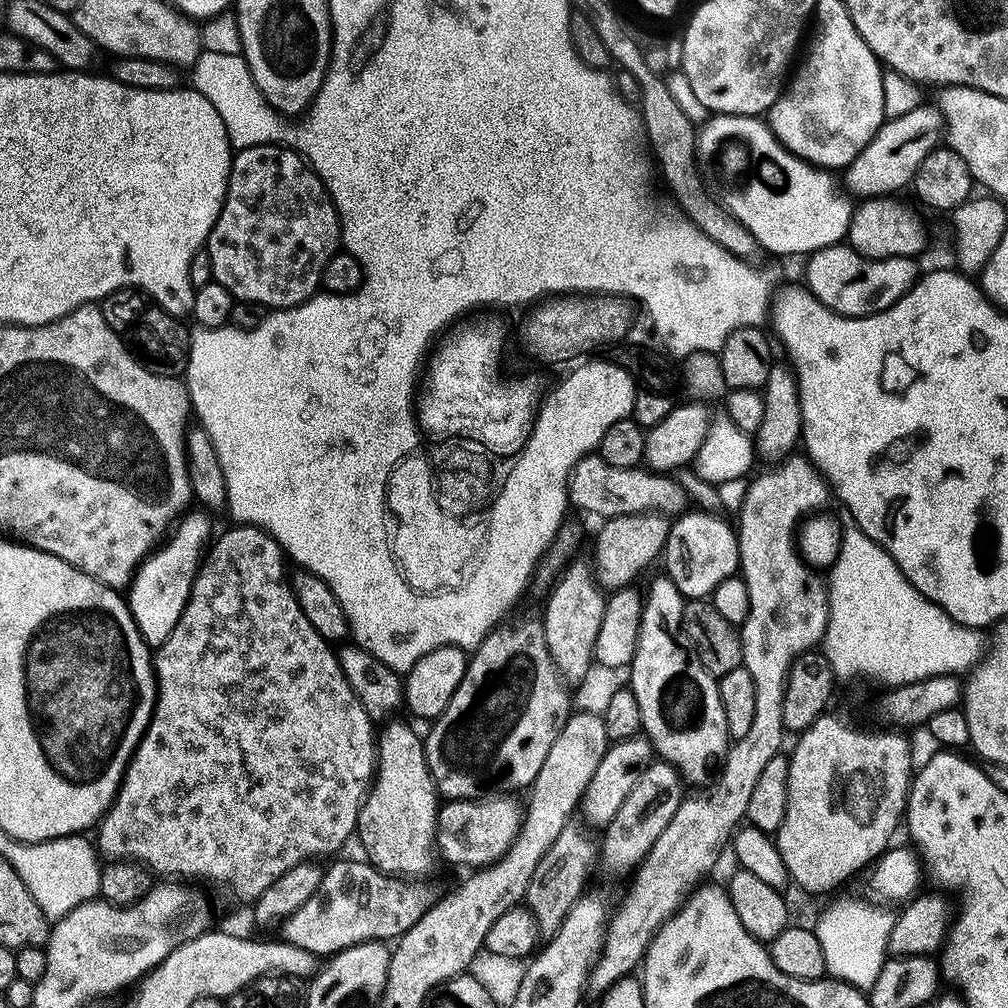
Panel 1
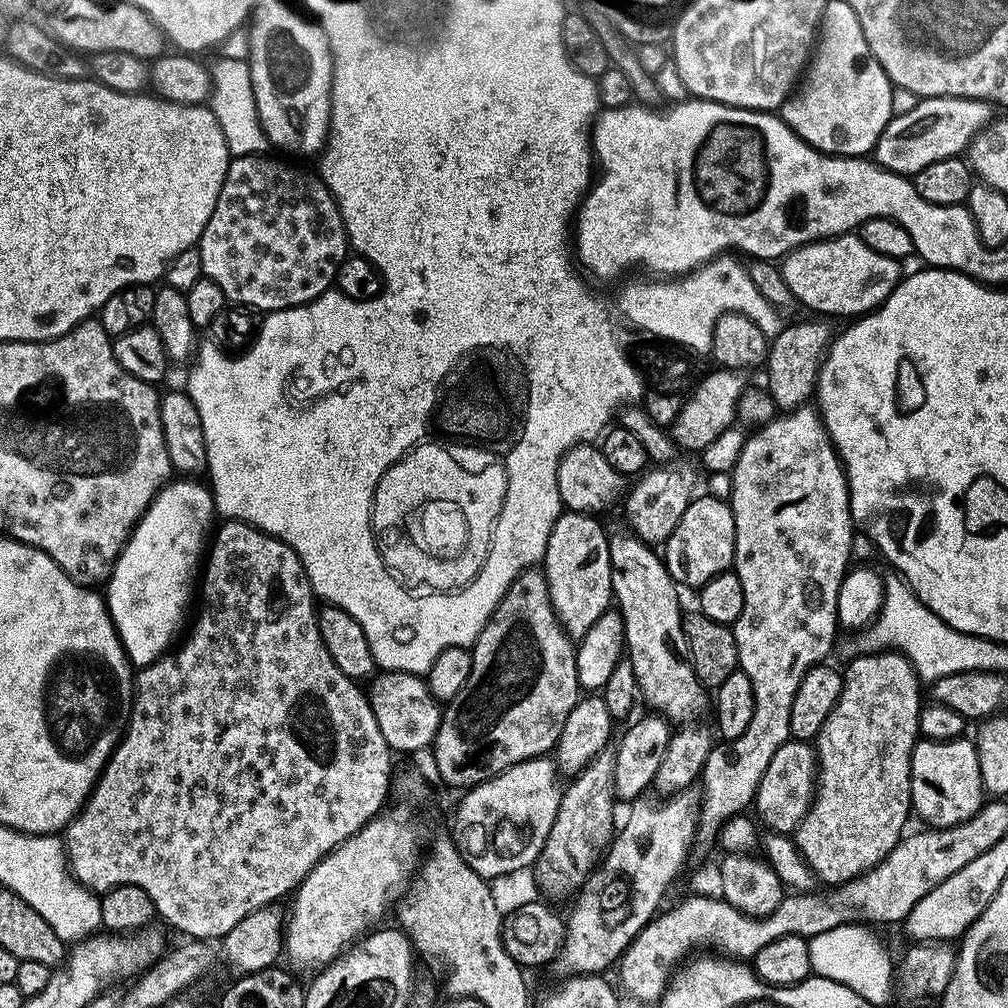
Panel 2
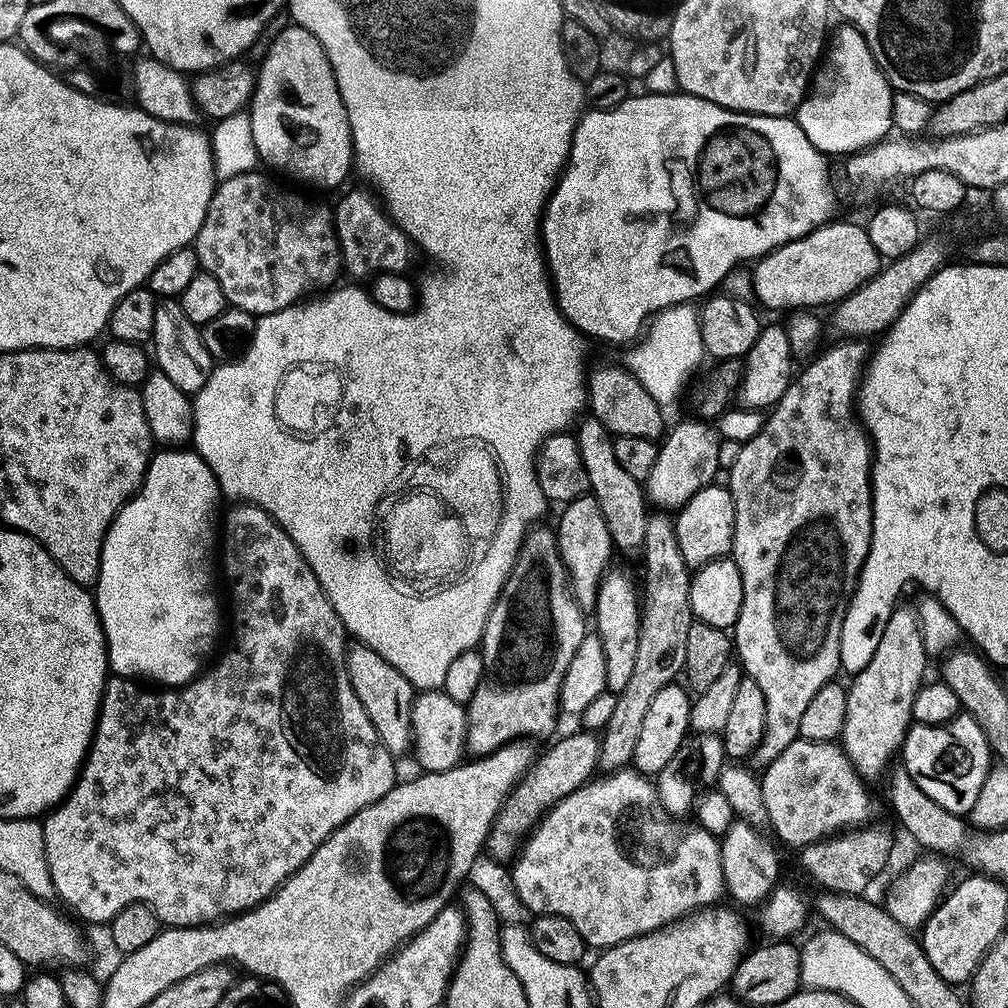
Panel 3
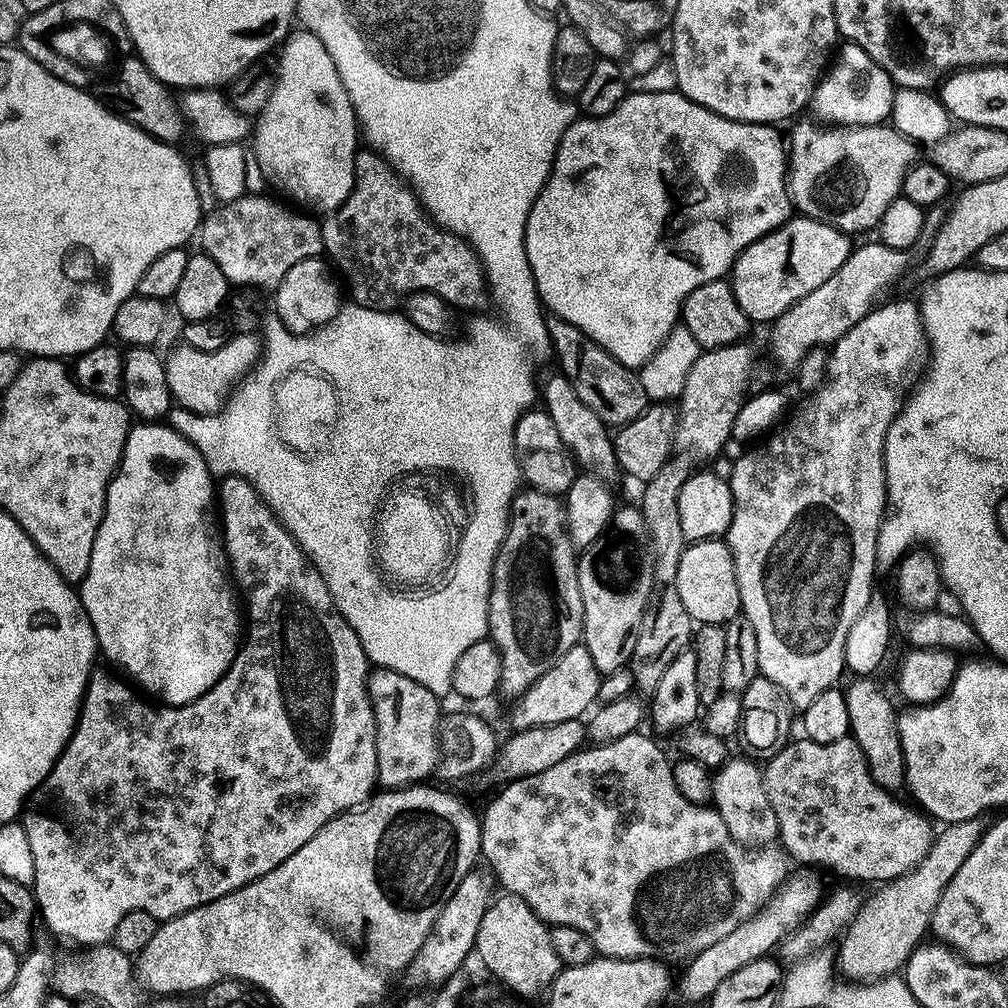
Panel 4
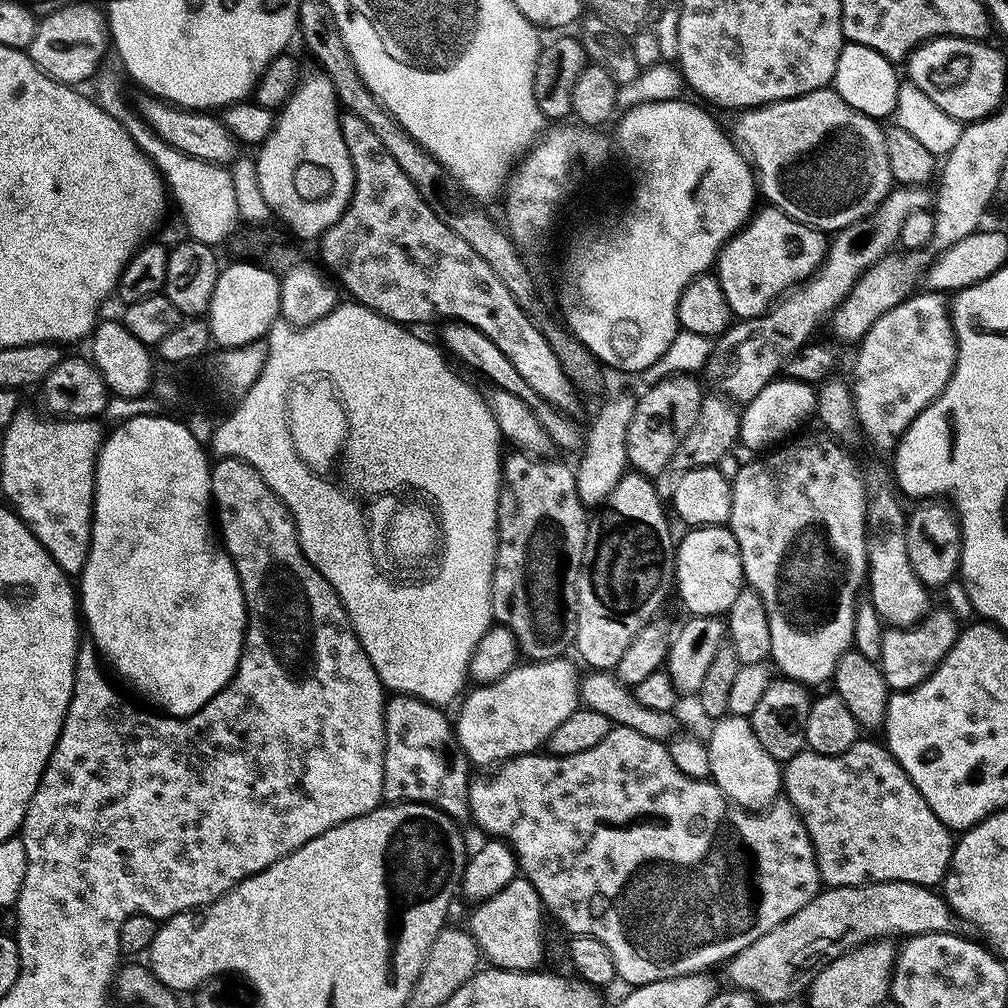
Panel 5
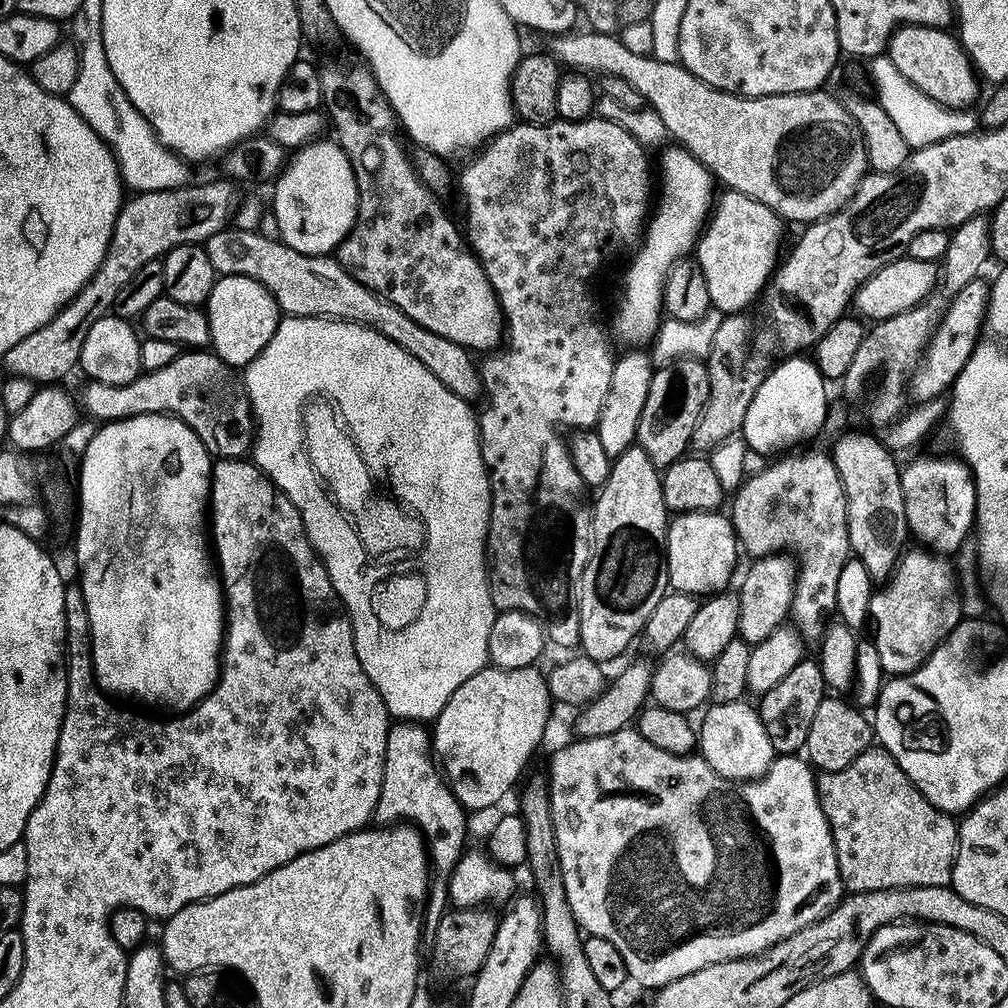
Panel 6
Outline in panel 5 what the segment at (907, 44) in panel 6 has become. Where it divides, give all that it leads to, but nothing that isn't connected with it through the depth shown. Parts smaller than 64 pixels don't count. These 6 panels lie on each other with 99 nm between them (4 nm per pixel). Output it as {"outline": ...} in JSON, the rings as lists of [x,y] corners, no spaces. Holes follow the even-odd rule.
{"outline":[[[960,34],[938,35],[935,39],[927,39],[907,53],[908,76],[911,87],[916,88],[934,106],[941,108],[950,118],[961,122],[981,120],[1000,108],[1004,99],[1004,56],[996,48],[988,44],[979,44],[976,40],[963,40]]]}

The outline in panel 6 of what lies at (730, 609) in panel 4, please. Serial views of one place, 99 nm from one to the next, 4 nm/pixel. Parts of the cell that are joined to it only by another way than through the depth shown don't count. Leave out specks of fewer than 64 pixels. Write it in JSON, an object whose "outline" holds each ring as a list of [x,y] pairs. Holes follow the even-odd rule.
{"outline":[[[723,511],[682,512],[668,525],[666,563],[668,583],[675,591],[697,598],[707,598],[723,592],[732,580],[736,568],[738,541],[731,519]]]}

